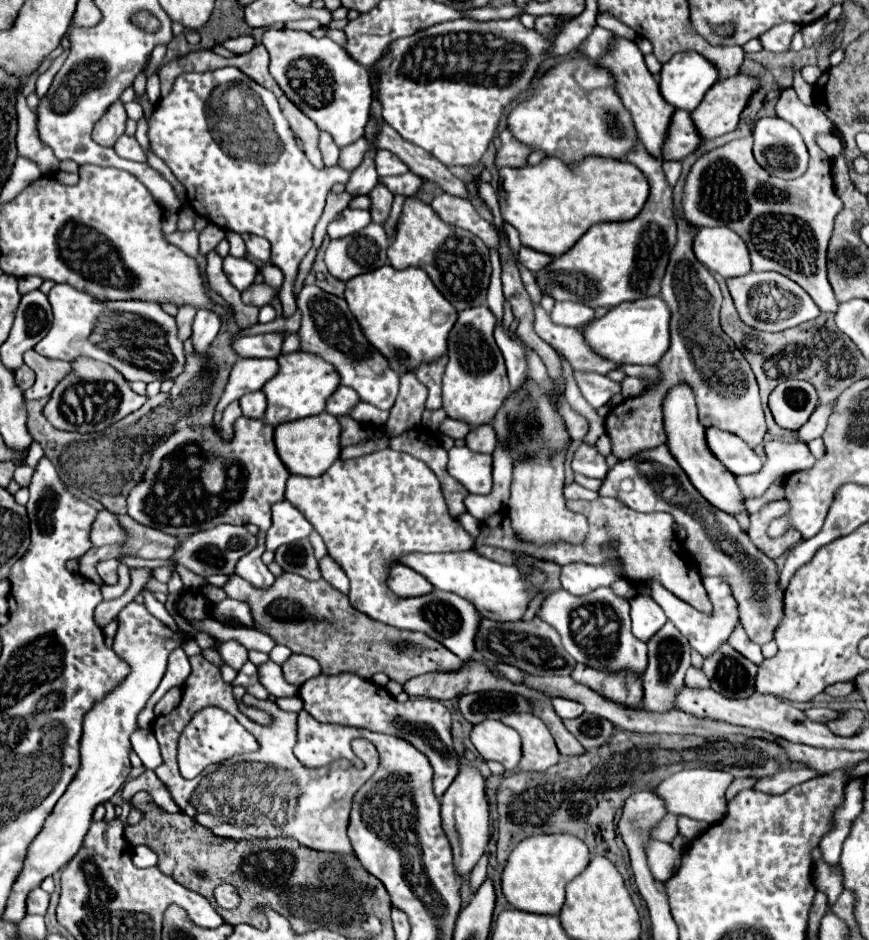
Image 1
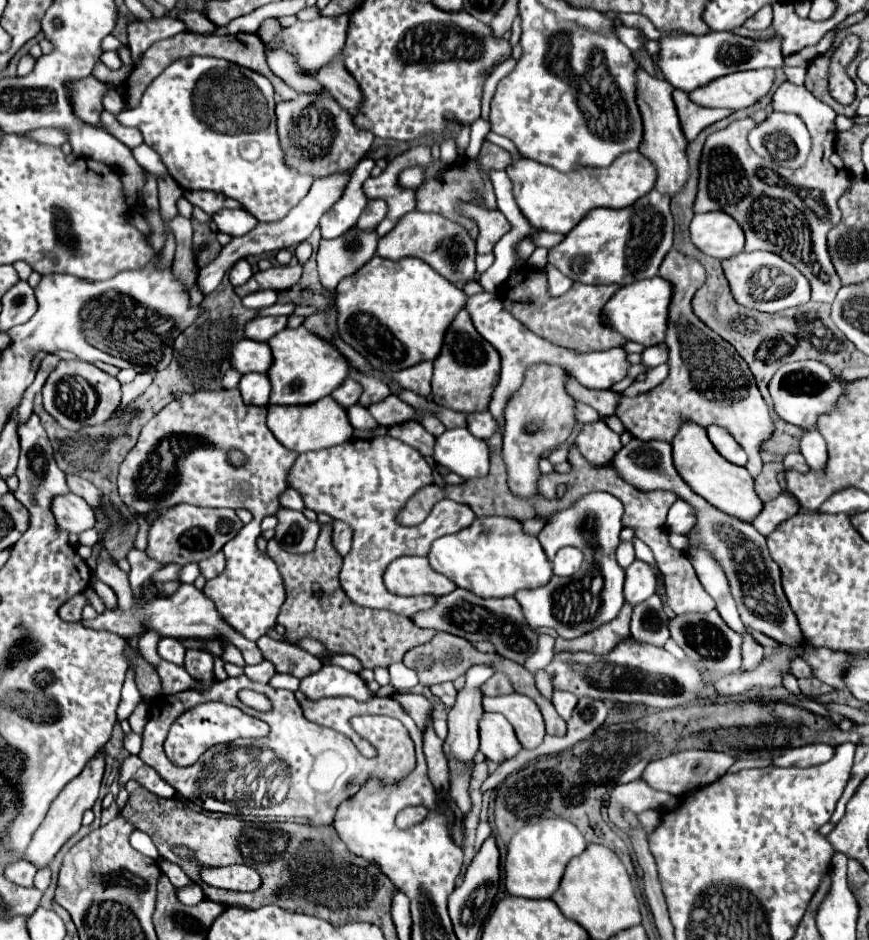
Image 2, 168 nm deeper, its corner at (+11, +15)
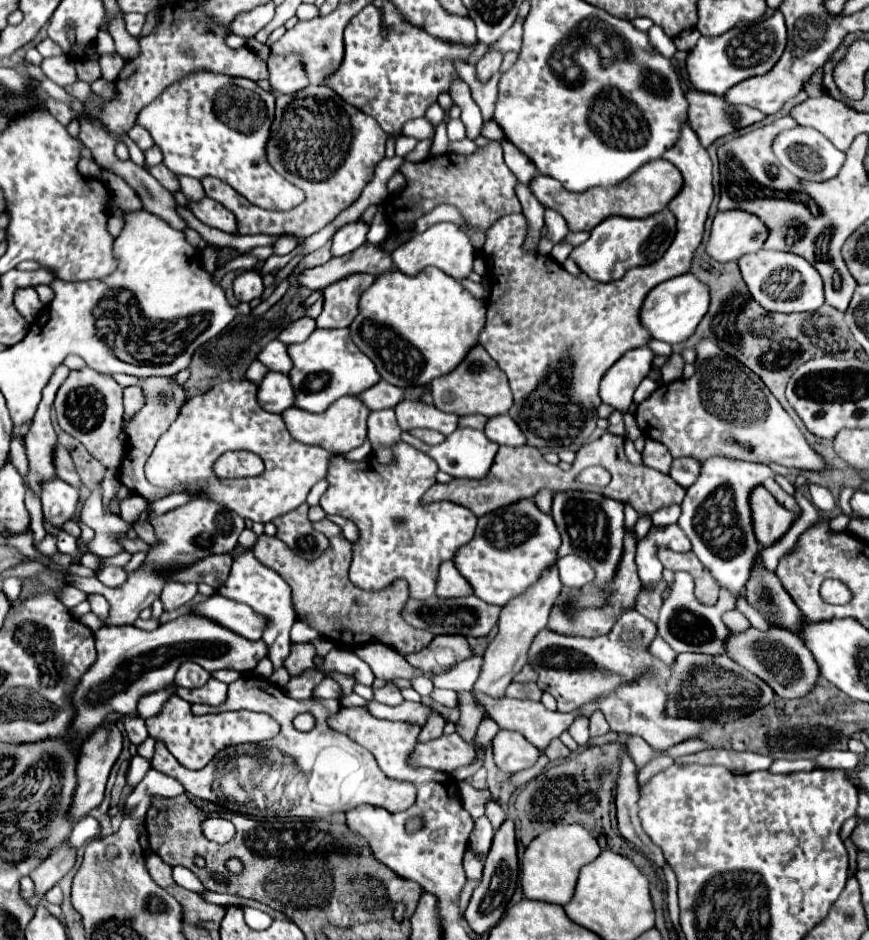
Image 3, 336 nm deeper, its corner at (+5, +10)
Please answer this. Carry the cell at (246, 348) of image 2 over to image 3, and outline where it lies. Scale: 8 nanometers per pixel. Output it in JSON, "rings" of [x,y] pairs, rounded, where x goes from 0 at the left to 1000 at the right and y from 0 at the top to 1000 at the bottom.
{"rings":[[[310,364],[296,381],[300,387],[305,387],[314,396],[330,398],[335,394],[335,383],[330,379],[330,368],[326,364]]]}

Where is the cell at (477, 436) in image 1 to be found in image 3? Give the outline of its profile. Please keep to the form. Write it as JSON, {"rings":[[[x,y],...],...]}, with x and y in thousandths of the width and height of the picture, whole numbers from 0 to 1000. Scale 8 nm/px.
{"rings":[[[583,440],[563,445],[556,460],[560,462],[560,466],[565,470],[570,470],[574,474],[602,474],[604,472],[602,460],[593,451],[593,447],[588,443],[583,443]]]}

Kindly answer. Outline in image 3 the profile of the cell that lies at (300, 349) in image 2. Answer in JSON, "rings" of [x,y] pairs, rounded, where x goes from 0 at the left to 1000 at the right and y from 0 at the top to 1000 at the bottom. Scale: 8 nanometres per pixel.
{"rings":[[[362,349],[353,364],[333,368],[333,381],[337,385],[333,402],[339,411],[339,432],[353,438],[372,438],[386,426],[409,421],[436,406],[432,387],[404,364],[399,349]]]}

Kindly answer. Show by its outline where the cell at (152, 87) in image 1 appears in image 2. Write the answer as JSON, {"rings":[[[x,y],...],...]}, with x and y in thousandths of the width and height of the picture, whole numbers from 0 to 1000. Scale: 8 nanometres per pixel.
{"rings":[[[174,18],[169,22],[160,22],[160,20],[148,22],[146,24],[146,41],[148,41],[148,52],[151,52],[155,69],[160,67],[162,59],[171,52],[171,48],[183,44],[181,39],[199,39],[208,33],[213,33],[211,22],[199,20],[199,18],[185,18],[185,20]]]}

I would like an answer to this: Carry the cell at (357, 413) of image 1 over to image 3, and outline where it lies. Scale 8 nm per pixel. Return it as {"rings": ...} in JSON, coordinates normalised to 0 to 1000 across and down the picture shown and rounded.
{"rings":[[[464,426],[459,432],[455,432],[457,449],[464,460],[471,460],[475,455],[494,455],[503,457],[507,462],[519,462],[519,457],[526,455],[526,443],[507,438],[505,434],[489,430],[484,426]]]}

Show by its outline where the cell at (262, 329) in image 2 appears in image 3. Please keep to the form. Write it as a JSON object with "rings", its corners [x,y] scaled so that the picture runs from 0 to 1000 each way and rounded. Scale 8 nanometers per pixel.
{"rings":[[[344,338],[344,343],[335,343],[335,347],[326,349],[321,353],[321,362],[326,366],[339,366],[339,364],[349,364],[356,360],[358,351],[362,351],[362,340],[358,338]]]}

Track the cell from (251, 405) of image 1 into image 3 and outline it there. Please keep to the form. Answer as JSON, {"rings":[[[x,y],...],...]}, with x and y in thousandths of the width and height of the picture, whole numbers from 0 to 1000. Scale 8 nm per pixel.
{"rings":[[[307,396],[298,409],[296,428],[307,438],[323,440],[326,436],[337,432],[337,411],[330,398]]]}

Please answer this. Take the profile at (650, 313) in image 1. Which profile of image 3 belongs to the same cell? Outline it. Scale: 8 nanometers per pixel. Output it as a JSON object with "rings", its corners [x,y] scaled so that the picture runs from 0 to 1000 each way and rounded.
{"rings":[[[786,291],[754,304],[745,313],[745,317],[740,319],[740,330],[735,332],[735,343],[740,343],[740,349],[749,355],[749,360],[763,362],[768,366],[779,366],[797,355],[800,347],[811,336],[814,326],[816,326],[814,306],[797,291]]]}

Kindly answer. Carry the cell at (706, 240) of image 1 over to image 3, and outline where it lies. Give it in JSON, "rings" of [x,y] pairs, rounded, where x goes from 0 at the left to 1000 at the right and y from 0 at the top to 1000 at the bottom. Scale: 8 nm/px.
{"rings":[[[855,223],[825,226],[811,268],[825,279],[841,279],[876,266],[880,253],[883,243],[871,230]]]}

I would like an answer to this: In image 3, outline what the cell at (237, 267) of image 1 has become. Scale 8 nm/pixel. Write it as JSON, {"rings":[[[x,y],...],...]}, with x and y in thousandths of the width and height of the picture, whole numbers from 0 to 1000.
{"rings":[[[282,287],[268,300],[268,311],[275,321],[289,321],[291,317],[303,313],[300,291],[296,287]]]}

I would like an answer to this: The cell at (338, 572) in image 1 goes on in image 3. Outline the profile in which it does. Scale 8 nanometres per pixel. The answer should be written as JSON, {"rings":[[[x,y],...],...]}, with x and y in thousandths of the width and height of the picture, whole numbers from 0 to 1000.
{"rings":[[[376,549],[376,551],[392,560],[397,572],[399,572],[404,579],[409,579],[409,577],[413,574],[413,564],[411,564],[411,560],[409,560],[404,553],[399,553],[399,551],[395,551],[395,549]]]}

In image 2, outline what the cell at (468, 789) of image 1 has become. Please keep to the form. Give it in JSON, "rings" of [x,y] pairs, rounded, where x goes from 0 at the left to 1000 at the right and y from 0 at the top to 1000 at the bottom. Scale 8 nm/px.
{"rings":[[[551,705],[551,707],[540,710],[537,727],[526,737],[526,748],[517,756],[517,782],[512,786],[512,803],[514,805],[526,805],[528,810],[535,810],[535,812],[544,810],[544,803],[551,797],[551,767],[554,767],[554,763],[558,759],[556,750],[554,750],[554,744],[556,744],[554,731],[567,718],[570,718],[570,710],[563,707],[563,705]]]}

